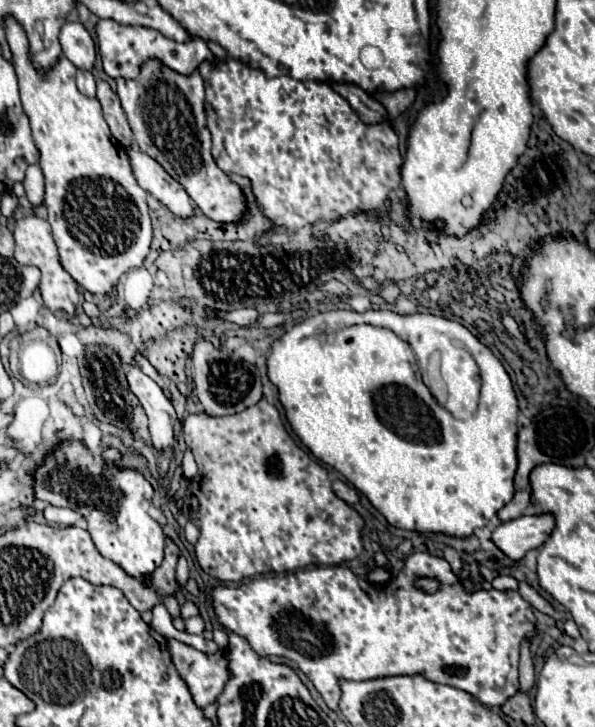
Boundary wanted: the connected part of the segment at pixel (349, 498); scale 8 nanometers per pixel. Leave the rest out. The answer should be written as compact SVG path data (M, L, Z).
M336 480L336 482L332 484L332 488L334 488L336 496L338 496L338 498L342 498L344 502L348 502L348 504L356 504L356 502L360 500L360 496L358 496L356 488L354 488L354 486L350 486L350 484L346 484L346 482L342 482L342 480Z

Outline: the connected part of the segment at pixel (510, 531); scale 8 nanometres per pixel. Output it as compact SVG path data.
M550 514L542 516L520 516L516 520L502 522L492 532L492 542L510 560L518 562L528 550L540 548L554 528L554 518Z

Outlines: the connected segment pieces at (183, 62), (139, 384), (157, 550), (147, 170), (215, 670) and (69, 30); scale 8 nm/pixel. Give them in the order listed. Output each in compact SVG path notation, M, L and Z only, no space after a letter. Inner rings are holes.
M100 20L96 24L96 34L98 34L98 50L102 56L104 72L112 78L136 78L140 74L140 66L148 58L158 58L172 70L180 74L190 74L202 60L214 60L214 54L208 50L206 42L202 38L192 38L188 42L174 42L168 40L164 34L144 28L144 26L124 26L118 24L116 20Z
M134 364L126 366L126 380L130 390L146 410L154 446L156 448L170 446L174 442L174 420L176 420L172 402L164 396L162 388Z
M80 442L62 444L60 450L36 470L36 498L80 512L88 522L88 532L98 552L120 564L128 576L146 586L150 586L152 572L164 558L162 526L148 516L152 492L150 482L134 470L108 468L108 472L104 472L94 462L94 454Z
M134 146L126 150L128 150L134 178L146 192L150 192L162 204L166 204L180 218L188 218L194 214L186 190L160 164L156 164L156 160L152 160L146 152L140 152Z
M168 640L168 650L178 674L190 688L194 704L198 708L212 704L230 678L226 656L220 652L208 656L178 640Z
M66 22L60 30L64 56L76 66L90 70L96 60L96 44L82 22Z

